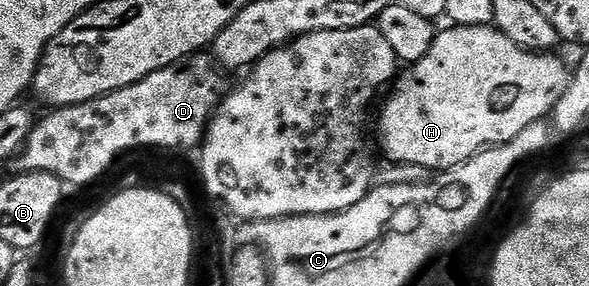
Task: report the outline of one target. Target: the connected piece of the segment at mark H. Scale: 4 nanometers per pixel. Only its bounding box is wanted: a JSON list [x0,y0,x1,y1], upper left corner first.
[381,25,571,173]

